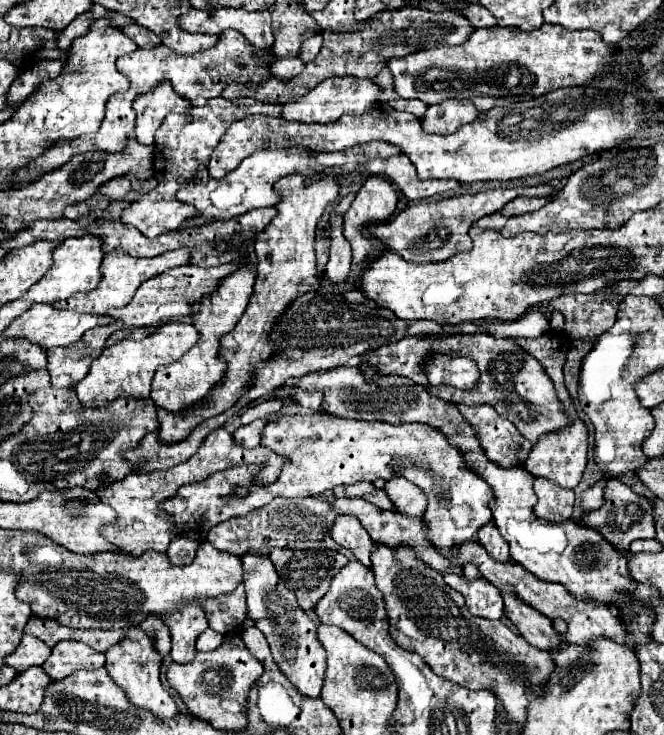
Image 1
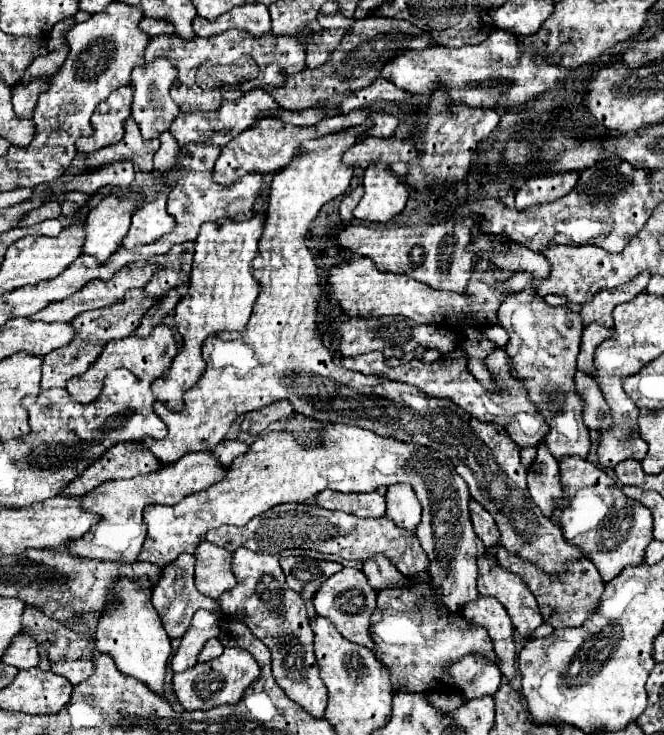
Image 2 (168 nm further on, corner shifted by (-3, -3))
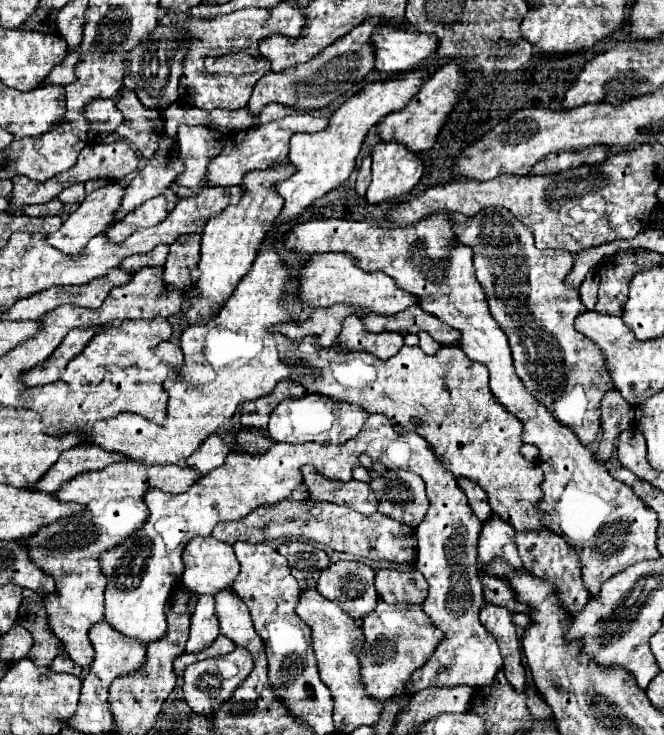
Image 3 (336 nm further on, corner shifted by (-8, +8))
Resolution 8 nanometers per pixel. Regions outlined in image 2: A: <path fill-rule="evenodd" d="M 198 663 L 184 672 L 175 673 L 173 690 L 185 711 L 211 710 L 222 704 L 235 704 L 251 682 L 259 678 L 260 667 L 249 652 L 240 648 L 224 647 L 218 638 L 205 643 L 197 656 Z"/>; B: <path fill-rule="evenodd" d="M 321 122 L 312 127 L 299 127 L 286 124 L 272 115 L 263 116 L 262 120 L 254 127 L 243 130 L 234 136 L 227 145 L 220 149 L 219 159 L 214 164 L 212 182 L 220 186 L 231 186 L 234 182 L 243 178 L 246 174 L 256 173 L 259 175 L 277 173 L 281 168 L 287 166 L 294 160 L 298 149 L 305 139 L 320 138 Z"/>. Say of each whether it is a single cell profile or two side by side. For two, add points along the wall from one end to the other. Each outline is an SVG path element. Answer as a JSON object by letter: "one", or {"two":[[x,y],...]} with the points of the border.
{"A":{"two":[[224,647],[222,652],[216,657],[198,663]]},"B":"one"}

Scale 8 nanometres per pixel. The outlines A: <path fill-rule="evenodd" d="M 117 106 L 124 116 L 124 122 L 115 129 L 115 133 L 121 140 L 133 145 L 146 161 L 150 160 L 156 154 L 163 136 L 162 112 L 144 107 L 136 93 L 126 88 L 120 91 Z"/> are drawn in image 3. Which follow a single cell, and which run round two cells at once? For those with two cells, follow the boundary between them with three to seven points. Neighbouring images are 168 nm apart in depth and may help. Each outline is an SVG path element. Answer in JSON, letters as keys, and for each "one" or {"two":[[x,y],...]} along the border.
{"A":"one"}

